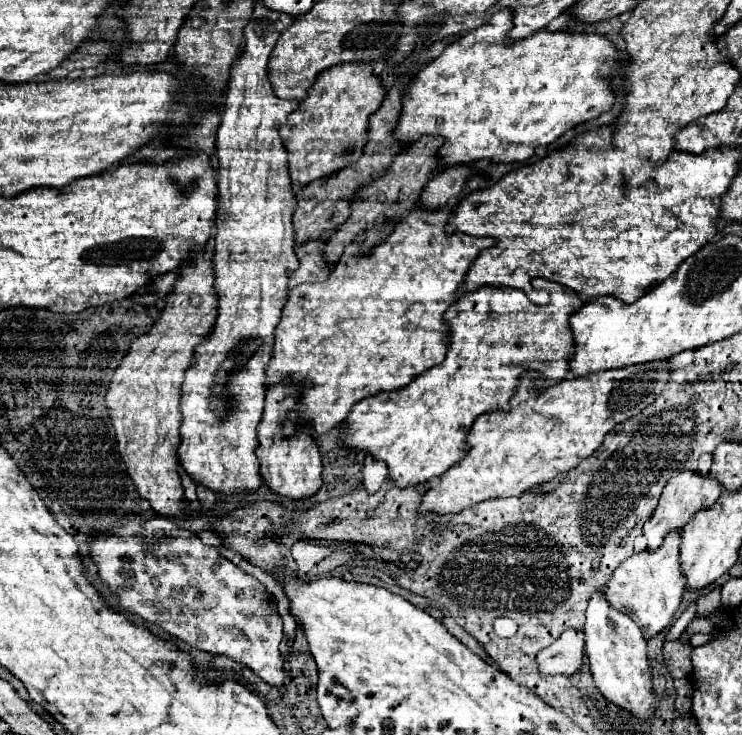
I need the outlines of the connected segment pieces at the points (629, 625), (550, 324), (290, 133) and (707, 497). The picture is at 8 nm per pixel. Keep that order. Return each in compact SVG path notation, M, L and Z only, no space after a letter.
M602 590L594 592L588 600L586 624L584 624L584 648L590 660L590 672L594 676L596 688L614 704L630 710L636 718L650 718L656 710L656 700L652 694L650 666L646 656L646 640L640 626L630 618L630 614L620 612L610 606Z
M534 278L532 288L550 292L548 304L534 304L524 290L502 286L480 286L478 290L458 298L458 302L454 302L454 306L450 306L446 312L446 322L450 322L452 330L446 360L422 372L404 388L380 392L360 400L344 420L346 444L352 450L366 450L374 458L384 460L388 464L390 478L400 488L422 484L434 476L442 476L450 466L466 456L466 436L474 424L474 418L490 410L508 408L508 400L512 398L518 376L522 376L526 370L540 372L540 376L548 382L566 378L570 370L570 358L574 356L570 316L582 304L580 294L544 278Z
M344 62L320 72L300 108L280 126L280 138L288 150L290 178L308 184L358 160L366 146L370 116L378 110L384 96L384 84L374 74L372 64Z
M680 472L678 476L670 478L662 490L662 496L658 500L654 514L644 524L644 536L648 540L648 548L656 550L662 544L662 538L666 536L666 532L682 530L682 526L686 526L686 522L694 516L694 512L698 512L698 508L714 504L716 498L722 494L722 490L724 490L722 484L716 482L716 478L712 478L710 474L704 476L700 472Z

